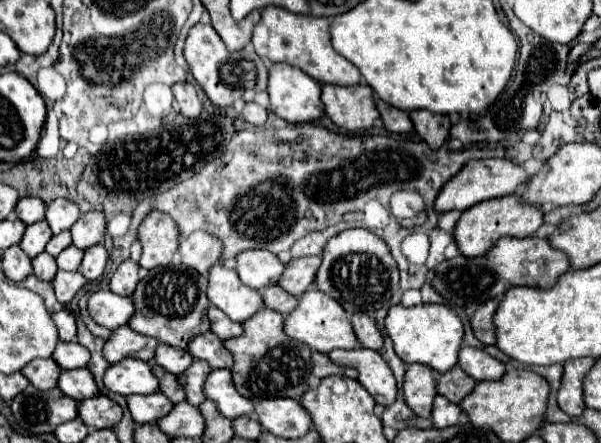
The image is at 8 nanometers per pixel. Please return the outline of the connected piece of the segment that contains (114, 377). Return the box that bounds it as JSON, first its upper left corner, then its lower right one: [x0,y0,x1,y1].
[102,357,158,397]

